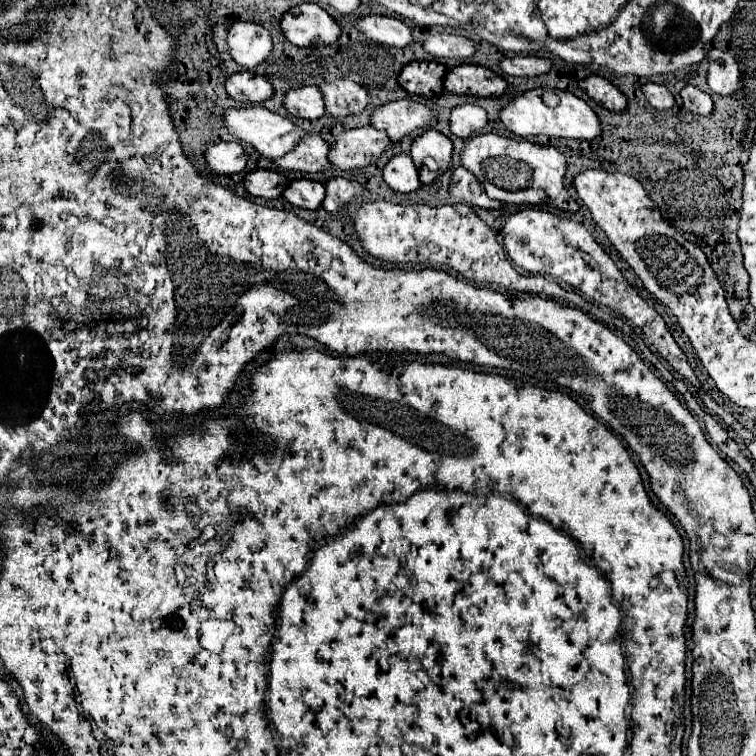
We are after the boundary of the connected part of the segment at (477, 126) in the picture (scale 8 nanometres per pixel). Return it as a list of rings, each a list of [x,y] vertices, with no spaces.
[[[461,105],[451,111],[451,133],[461,139],[471,139],[487,125],[487,111],[479,105]]]

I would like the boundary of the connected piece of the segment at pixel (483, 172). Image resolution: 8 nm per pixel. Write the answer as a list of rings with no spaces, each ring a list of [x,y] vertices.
[[[477,135],[461,153],[461,163],[477,175],[491,199],[515,205],[549,205],[569,213],[579,211],[579,203],[571,197],[563,183],[567,159],[555,147],[543,147],[531,141],[515,141],[503,135]]]

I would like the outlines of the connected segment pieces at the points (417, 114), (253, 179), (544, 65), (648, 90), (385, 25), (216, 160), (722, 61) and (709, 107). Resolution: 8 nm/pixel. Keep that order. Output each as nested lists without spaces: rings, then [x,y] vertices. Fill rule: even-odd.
[[[399,99],[389,101],[381,109],[377,109],[371,115],[371,125],[385,129],[391,141],[401,141],[415,129],[427,129],[431,119],[433,111],[427,105],[411,99]]]
[[[269,169],[251,171],[245,177],[245,189],[255,197],[265,197],[265,199],[279,199],[287,183],[289,179],[283,173],[269,171]]]
[[[517,55],[511,59],[503,59],[501,61],[501,69],[507,75],[515,75],[515,77],[537,77],[537,75],[545,75],[549,73],[549,69],[553,67],[553,61],[547,57],[535,57],[535,55]]]
[[[645,83],[641,87],[643,95],[647,97],[649,105],[655,109],[671,109],[675,105],[675,97],[671,95],[671,91],[665,85],[659,83]]]
[[[363,17],[357,27],[373,41],[389,45],[389,47],[407,47],[413,43],[413,31],[397,17]]]
[[[239,141],[211,145],[211,147],[207,147],[205,157],[207,157],[207,163],[213,171],[225,173],[225,175],[241,173],[249,161],[249,155]]]
[[[721,49],[709,51],[709,71],[707,71],[707,83],[709,87],[719,95],[733,95],[737,91],[739,83],[739,65],[735,57]]]
[[[685,87],[681,91],[681,99],[683,99],[683,105],[695,113],[695,115],[711,115],[713,113],[713,99],[709,93],[697,89],[697,87]]]

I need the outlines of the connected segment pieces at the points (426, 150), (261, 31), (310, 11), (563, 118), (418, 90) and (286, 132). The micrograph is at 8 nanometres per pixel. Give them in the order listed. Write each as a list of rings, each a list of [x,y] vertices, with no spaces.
[[[433,129],[425,131],[411,145],[411,157],[413,157],[413,163],[419,171],[419,179],[423,185],[431,185],[437,179],[437,173],[431,173],[423,161],[427,157],[433,157],[439,163],[441,173],[445,173],[451,165],[451,155],[453,155],[453,141],[447,135],[433,131]]]
[[[251,21],[233,23],[227,35],[227,43],[231,57],[249,71],[263,63],[273,51],[271,31]]]
[[[315,3],[289,9],[281,19],[281,27],[285,37],[297,47],[333,45],[341,35],[341,25]]]
[[[545,89],[527,91],[525,95],[517,97],[501,111],[501,121],[505,123],[509,131],[521,137],[545,135],[545,137],[561,137],[561,139],[585,139],[585,141],[593,141],[595,137],[601,135],[601,123],[597,113],[583,99],[567,91],[557,91],[557,95],[561,97],[561,103],[557,107],[547,107],[541,99],[543,91]]]
[[[435,61],[409,63],[399,75],[401,87],[407,93],[419,97],[439,97],[445,91],[443,79],[445,79],[445,65]]]
[[[263,105],[227,109],[225,111],[225,125],[233,137],[237,137],[239,141],[247,141],[267,159],[277,159],[277,157],[293,151],[297,147],[297,141],[301,141],[301,135],[305,135],[305,131],[299,129],[293,121],[289,121],[287,117],[283,117],[279,113],[265,109]]]

